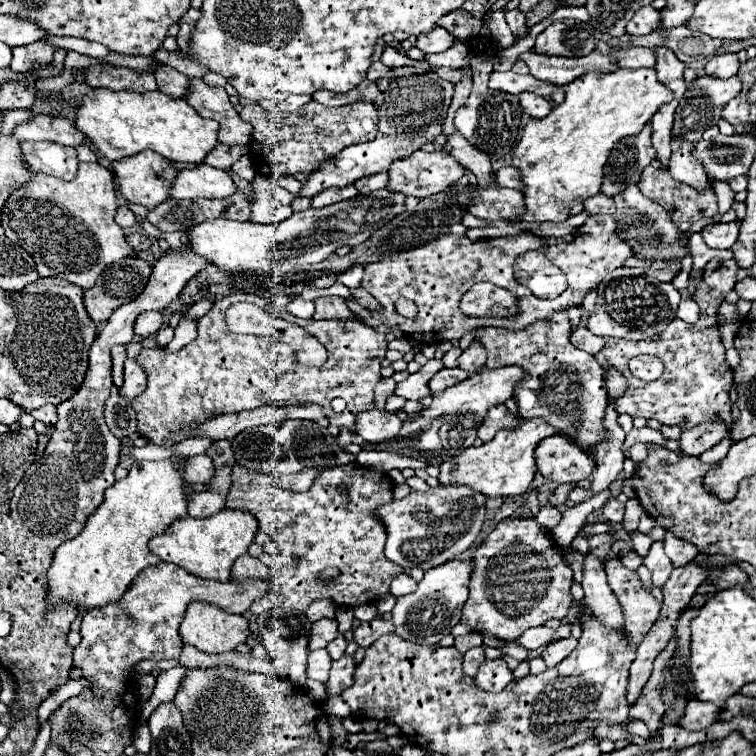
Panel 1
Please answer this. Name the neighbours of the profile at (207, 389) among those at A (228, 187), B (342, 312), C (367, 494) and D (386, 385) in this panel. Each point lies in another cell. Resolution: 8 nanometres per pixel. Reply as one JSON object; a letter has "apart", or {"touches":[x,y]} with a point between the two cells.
{"A":"apart","B":{"touches":[334,318]},"C":"apart","D":{"touches":[373,392]}}

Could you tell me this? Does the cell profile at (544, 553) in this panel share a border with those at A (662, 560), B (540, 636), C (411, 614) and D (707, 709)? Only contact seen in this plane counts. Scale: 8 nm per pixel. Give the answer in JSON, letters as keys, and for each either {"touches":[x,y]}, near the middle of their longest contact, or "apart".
{"A":"apart","B":{"touches":[527,629]},"C":{"touches":[468,589]},"D":"apart"}

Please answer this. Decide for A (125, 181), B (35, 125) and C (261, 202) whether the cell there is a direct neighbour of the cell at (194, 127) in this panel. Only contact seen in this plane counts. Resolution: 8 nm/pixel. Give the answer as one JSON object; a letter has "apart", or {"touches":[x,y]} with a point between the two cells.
{"A":{"touches":[142,151]},"B":{"touches":[81,133]},"C":"apart"}

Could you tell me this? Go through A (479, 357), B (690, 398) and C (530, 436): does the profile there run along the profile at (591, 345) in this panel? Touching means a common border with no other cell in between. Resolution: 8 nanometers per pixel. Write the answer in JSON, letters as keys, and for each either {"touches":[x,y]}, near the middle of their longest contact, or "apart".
{"A":"apart","B":{"touches":[601,348]},"C":"apart"}

